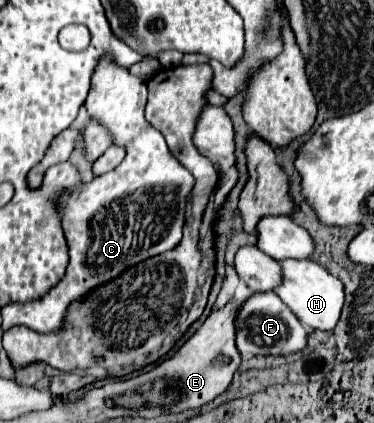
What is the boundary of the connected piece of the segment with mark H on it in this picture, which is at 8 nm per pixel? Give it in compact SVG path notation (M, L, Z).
M283 260L281 268L283 268L283 284L275 290L279 298L291 308L291 312L303 322L307 330L331 332L339 322L341 308L345 302L343 282L313 260Z

